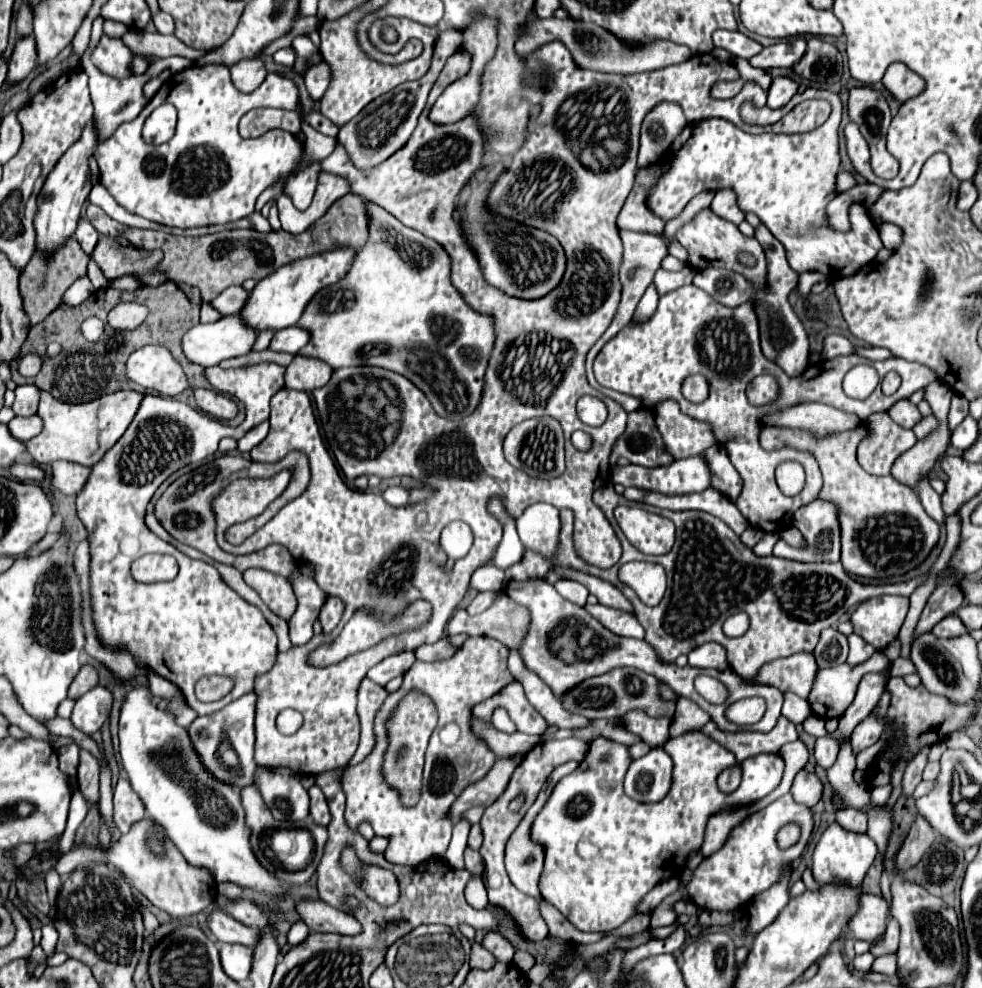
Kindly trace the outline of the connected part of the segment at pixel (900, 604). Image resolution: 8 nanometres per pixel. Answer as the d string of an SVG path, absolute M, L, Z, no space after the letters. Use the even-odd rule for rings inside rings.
M882 595L858 605L852 613L854 633L874 649L886 649L896 637L908 613L908 599L898 595Z

